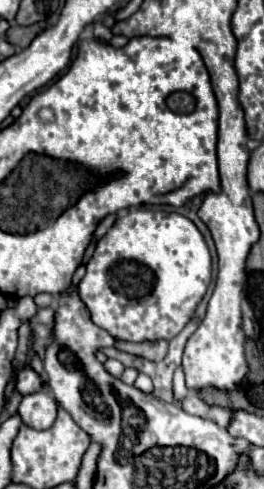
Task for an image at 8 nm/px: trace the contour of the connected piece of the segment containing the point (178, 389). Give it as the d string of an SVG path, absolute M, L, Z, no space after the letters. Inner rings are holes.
M180 366L180 368L176 368L176 372L174 372L174 396L182 400L186 394L188 394L188 386L186 386L184 372L182 372L182 366Z

